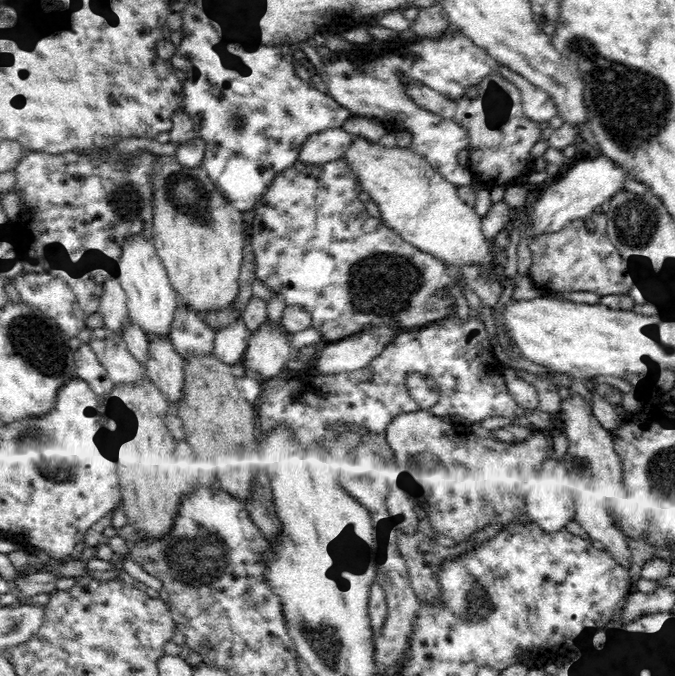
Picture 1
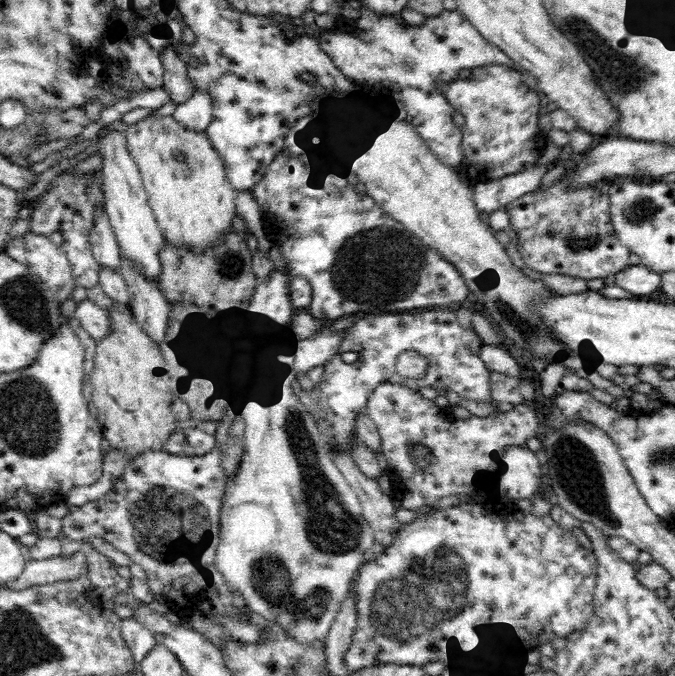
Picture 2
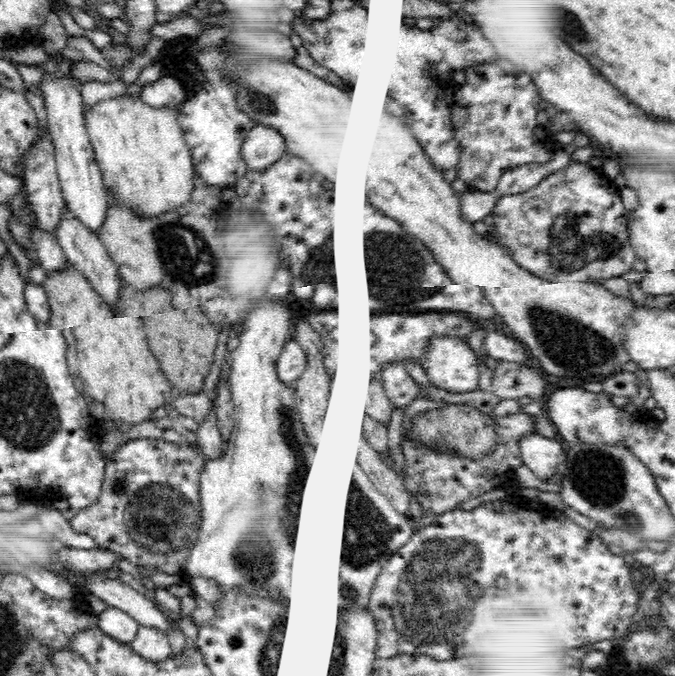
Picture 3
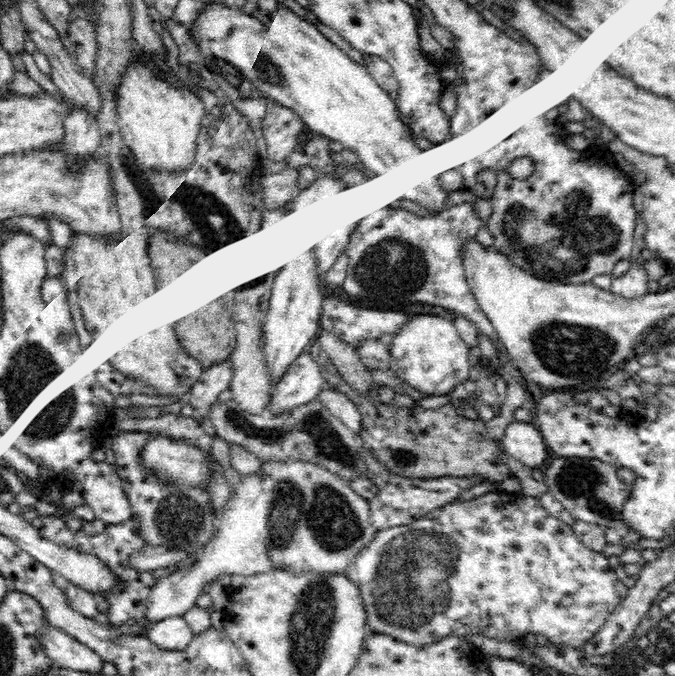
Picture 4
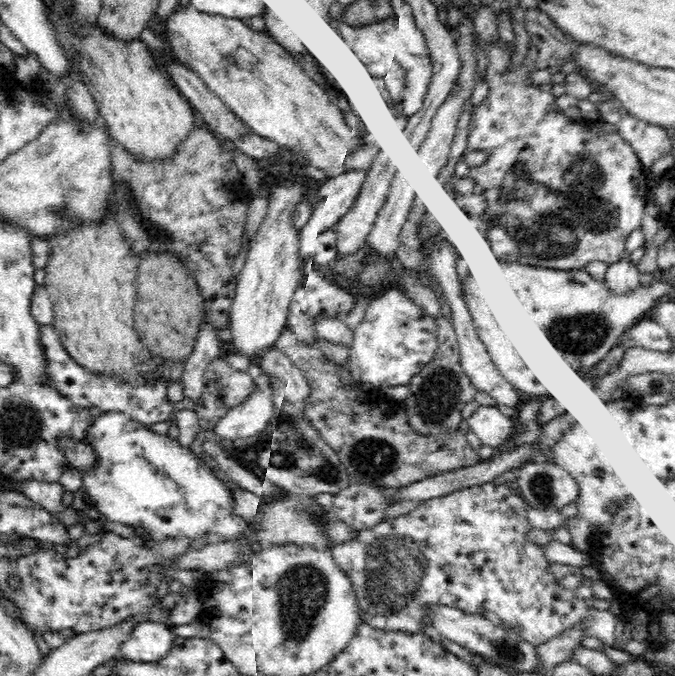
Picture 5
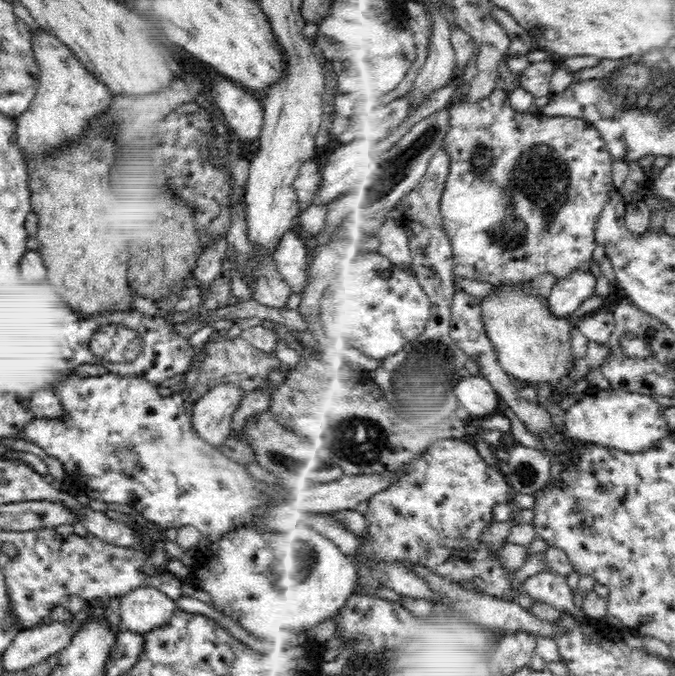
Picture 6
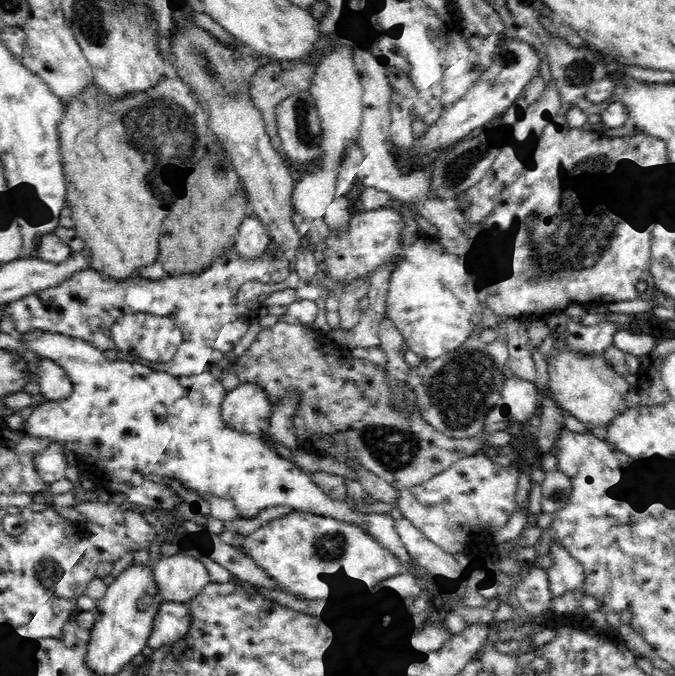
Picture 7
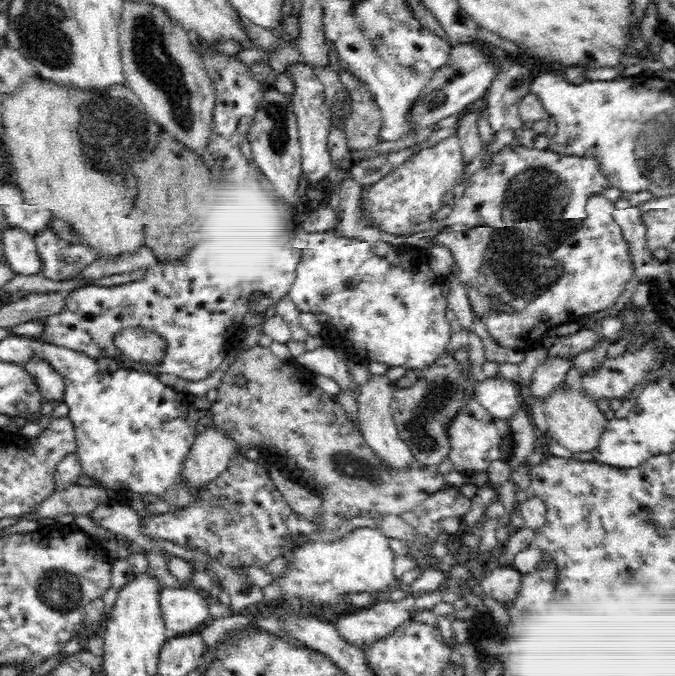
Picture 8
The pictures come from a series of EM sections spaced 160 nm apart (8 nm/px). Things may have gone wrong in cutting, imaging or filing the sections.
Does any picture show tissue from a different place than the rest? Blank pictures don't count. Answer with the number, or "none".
none

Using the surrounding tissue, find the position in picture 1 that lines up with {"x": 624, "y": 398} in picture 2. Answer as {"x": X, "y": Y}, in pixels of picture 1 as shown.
{"x": 631, "y": 413}

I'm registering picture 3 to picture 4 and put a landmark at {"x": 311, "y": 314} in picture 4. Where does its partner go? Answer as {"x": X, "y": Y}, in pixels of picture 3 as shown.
{"x": 285, "y": 306}

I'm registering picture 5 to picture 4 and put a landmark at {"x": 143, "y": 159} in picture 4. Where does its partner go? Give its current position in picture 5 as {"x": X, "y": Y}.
{"x": 143, "y": 178}

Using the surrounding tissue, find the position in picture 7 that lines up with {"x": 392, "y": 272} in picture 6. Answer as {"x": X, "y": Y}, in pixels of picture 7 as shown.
{"x": 445, "y": 277}

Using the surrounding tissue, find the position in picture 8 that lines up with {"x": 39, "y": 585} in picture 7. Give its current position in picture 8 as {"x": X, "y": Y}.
{"x": 53, "y": 604}

